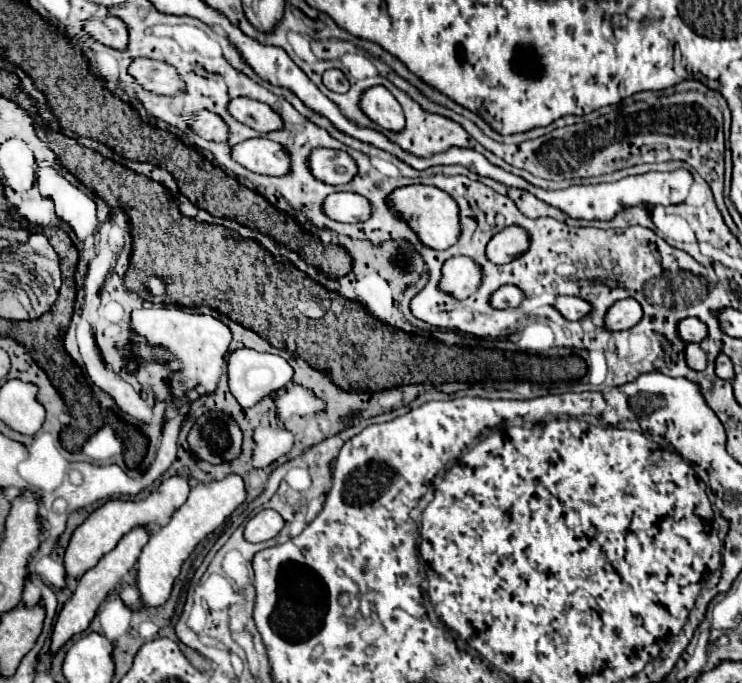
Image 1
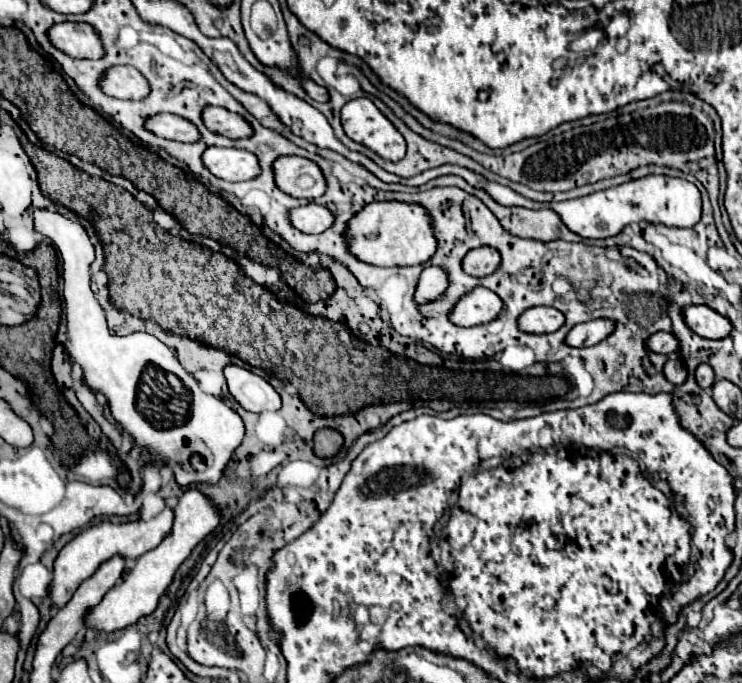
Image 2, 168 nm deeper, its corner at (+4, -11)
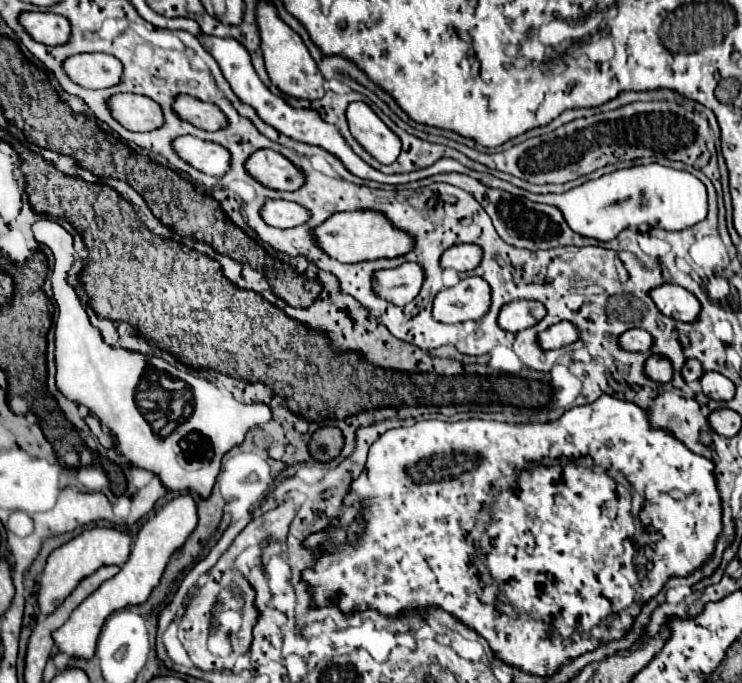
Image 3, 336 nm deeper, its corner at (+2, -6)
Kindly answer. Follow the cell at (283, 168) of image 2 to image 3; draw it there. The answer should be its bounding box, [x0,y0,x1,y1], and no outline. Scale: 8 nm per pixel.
[246,150,306,190]

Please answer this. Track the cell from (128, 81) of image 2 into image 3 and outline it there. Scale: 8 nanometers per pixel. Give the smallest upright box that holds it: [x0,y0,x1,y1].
[64,54,122,88]

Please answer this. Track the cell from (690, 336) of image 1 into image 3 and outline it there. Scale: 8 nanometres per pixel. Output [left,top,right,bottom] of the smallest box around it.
[620,330,654,352]

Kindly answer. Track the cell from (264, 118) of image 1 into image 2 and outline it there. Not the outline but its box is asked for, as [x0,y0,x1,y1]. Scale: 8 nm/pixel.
[202,107,252,139]

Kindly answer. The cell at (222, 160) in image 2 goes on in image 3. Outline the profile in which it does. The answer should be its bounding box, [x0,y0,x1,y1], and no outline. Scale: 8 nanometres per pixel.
[174,136,230,176]

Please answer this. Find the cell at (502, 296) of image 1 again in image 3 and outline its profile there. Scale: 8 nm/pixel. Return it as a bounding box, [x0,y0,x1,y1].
[434,276,490,324]

